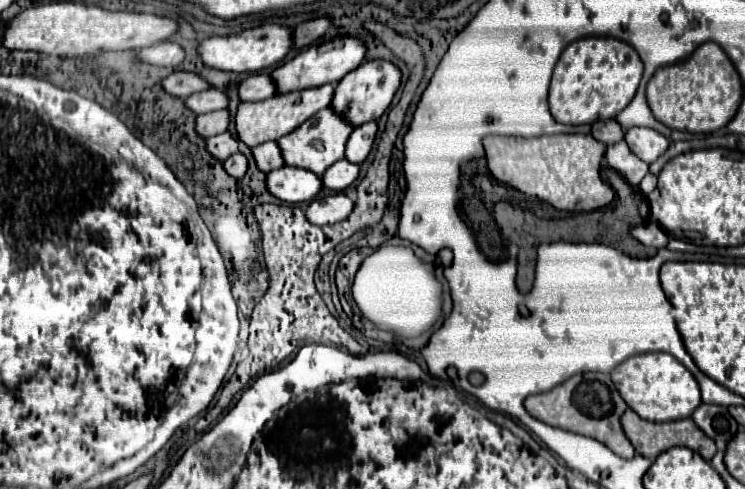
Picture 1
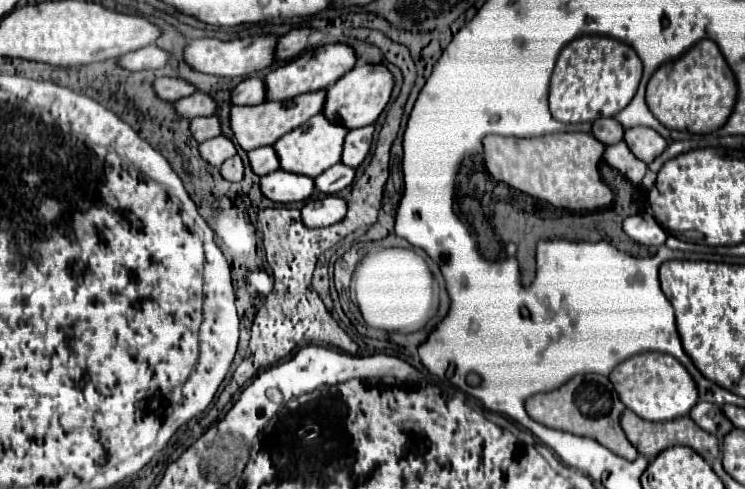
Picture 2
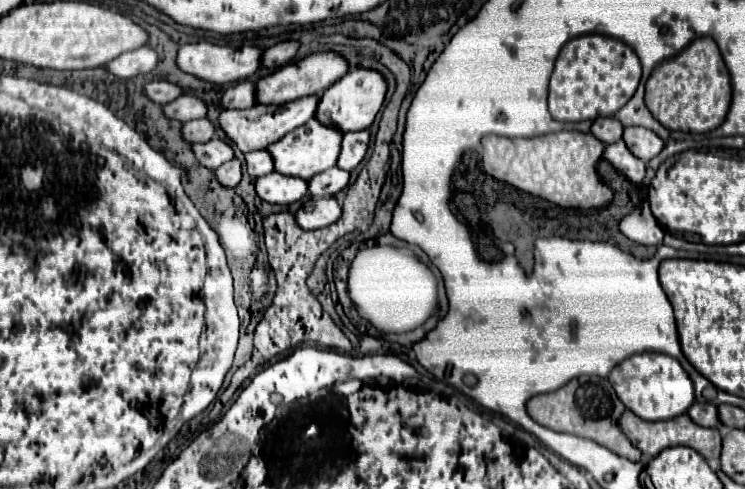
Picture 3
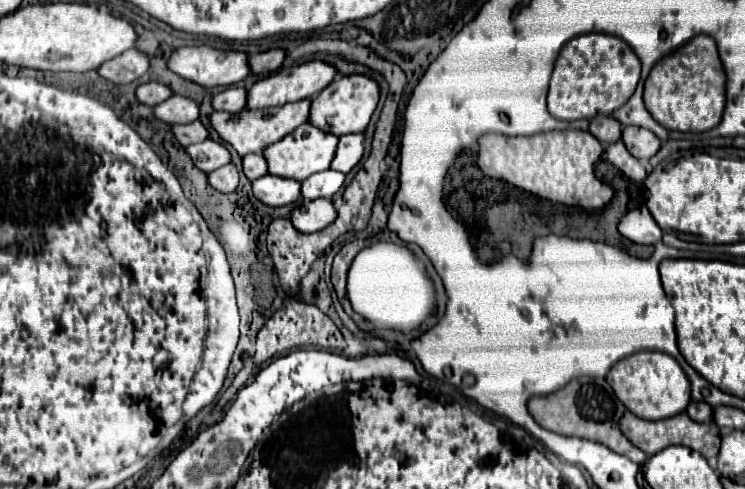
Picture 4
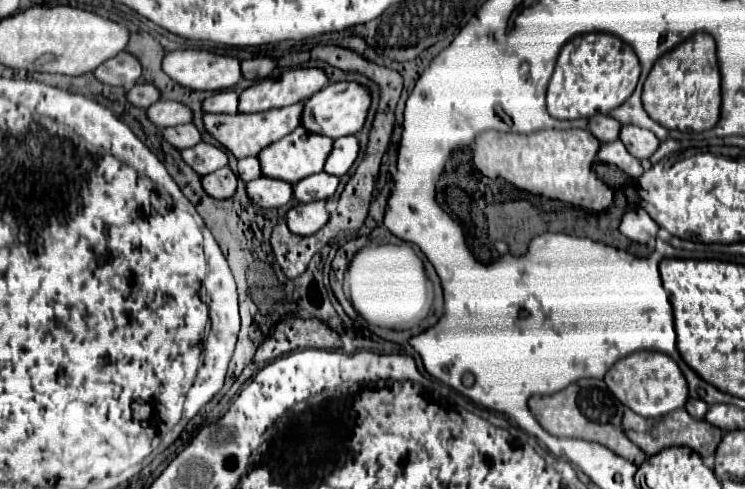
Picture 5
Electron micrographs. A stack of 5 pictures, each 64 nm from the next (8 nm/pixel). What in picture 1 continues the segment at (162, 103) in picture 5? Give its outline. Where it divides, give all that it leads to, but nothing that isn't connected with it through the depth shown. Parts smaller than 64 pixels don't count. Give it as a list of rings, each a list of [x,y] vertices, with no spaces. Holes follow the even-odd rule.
[[[208,88],[208,90],[202,90],[202,92],[196,92],[196,94],[188,96],[184,100],[184,106],[188,110],[192,110],[194,114],[208,114],[208,112],[226,108],[228,106],[228,98],[226,98],[226,94],[222,90]]]

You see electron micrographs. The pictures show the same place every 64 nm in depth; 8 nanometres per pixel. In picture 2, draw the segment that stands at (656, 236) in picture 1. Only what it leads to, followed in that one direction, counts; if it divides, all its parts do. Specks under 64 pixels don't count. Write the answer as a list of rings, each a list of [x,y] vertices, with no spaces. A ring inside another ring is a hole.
[[[650,214],[630,216],[622,222],[622,228],[632,240],[644,246],[662,246],[666,242],[666,232]]]

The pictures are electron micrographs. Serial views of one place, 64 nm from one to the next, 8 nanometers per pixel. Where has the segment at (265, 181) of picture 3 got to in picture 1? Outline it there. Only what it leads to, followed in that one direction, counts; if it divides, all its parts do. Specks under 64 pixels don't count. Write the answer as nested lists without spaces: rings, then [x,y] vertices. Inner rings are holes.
[[[284,166],[266,174],[266,188],[274,198],[298,204],[316,198],[316,194],[322,190],[322,180],[308,170]]]

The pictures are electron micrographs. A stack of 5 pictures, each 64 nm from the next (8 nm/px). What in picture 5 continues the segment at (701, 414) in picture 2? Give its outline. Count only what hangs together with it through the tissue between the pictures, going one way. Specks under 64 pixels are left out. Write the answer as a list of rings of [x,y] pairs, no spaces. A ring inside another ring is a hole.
[[[688,398],[686,404],[684,404],[684,408],[686,408],[686,412],[688,412],[690,416],[694,416],[694,418],[704,418],[704,414],[706,414],[706,410],[708,410],[708,404],[702,402],[702,400]]]

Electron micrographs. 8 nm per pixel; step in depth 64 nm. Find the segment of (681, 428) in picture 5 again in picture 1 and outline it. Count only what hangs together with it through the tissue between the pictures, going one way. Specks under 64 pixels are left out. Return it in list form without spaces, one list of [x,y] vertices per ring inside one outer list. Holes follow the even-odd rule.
[[[626,410],[622,416],[622,428],[628,436],[628,440],[632,442],[632,446],[636,448],[636,452],[644,458],[656,460],[656,456],[668,448],[674,446],[686,446],[694,452],[698,452],[704,460],[712,460],[712,456],[716,454],[716,444],[712,438],[706,438],[706,434],[702,434],[702,430],[698,430],[698,426],[694,426],[692,418],[682,418],[682,420],[674,420],[674,422],[648,422],[642,420],[634,410]]]

